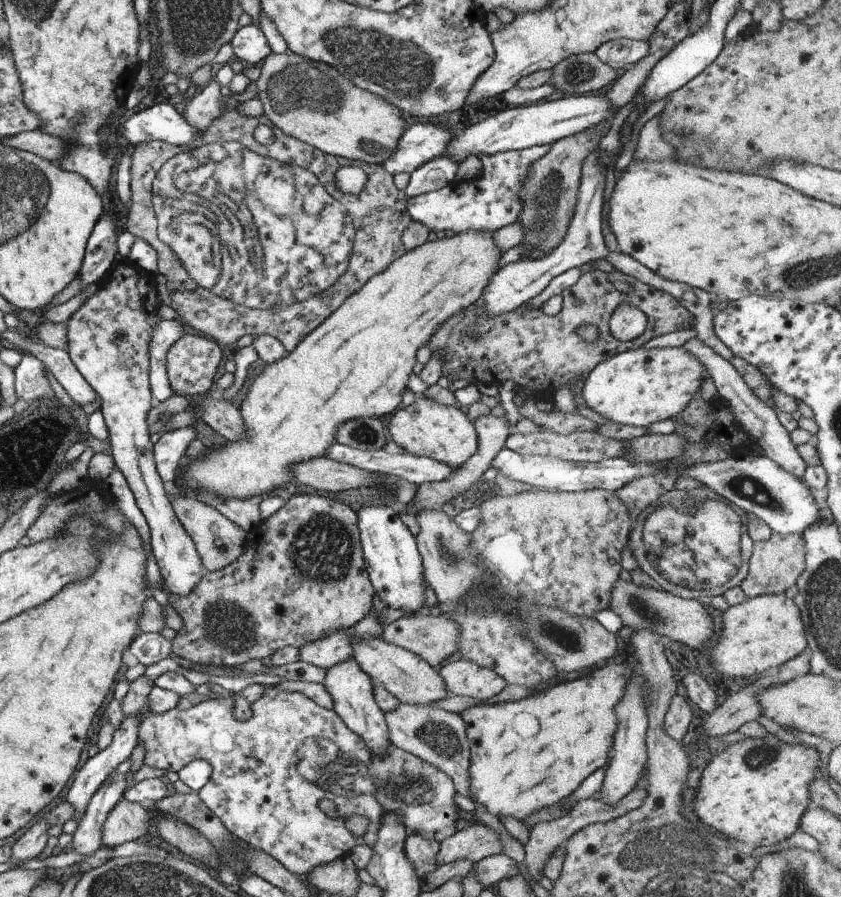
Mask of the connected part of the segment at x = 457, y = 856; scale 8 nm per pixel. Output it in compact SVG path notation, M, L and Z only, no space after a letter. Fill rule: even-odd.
M476 823L445 838L440 843L436 862L444 865L468 858L477 863L486 857L499 854L504 852L498 833L484 823Z

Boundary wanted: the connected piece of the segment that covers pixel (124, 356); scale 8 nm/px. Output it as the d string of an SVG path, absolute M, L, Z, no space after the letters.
M123 257L121 262L116 260L109 268L108 274L98 283L98 292L90 294L67 322L66 344L68 346L66 349L74 366L100 397L101 412L108 428L112 458L115 460L115 466L126 478L138 508L144 514L150 528L152 554L158 562L161 578L166 586L165 591L174 596L183 596L190 594L190 590L194 590L194 586L208 571L203 568L194 541L176 518L176 513L167 497L168 486L164 484L158 474L152 452L153 443L150 440L150 432L148 432L150 426L146 422L148 412L155 404L149 382L148 344L150 344L154 326L161 321L158 314L161 306L159 293L156 290L154 276L139 266L133 265L127 257Z

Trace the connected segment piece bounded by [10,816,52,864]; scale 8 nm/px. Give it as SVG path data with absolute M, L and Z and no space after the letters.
M46 816L40 818L29 830L11 846L12 864L24 864L26 860L36 858L44 850L49 838L48 830L52 827Z

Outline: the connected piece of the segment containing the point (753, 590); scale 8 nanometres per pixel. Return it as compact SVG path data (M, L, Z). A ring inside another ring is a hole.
M773 532L766 542L754 542L753 552L748 560L750 570L742 580L740 588L748 599L758 595L782 594L794 586L805 567L805 540L800 534Z

